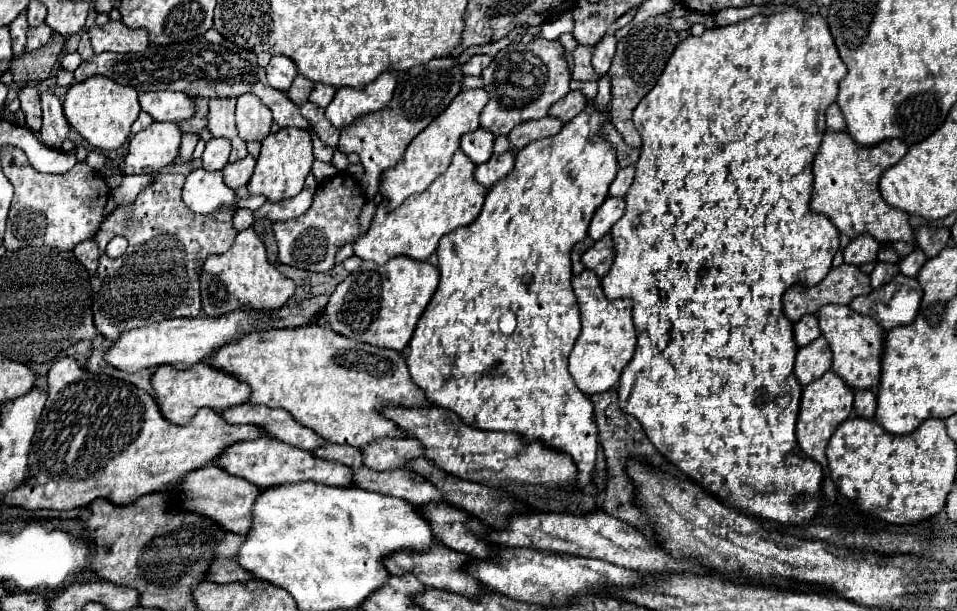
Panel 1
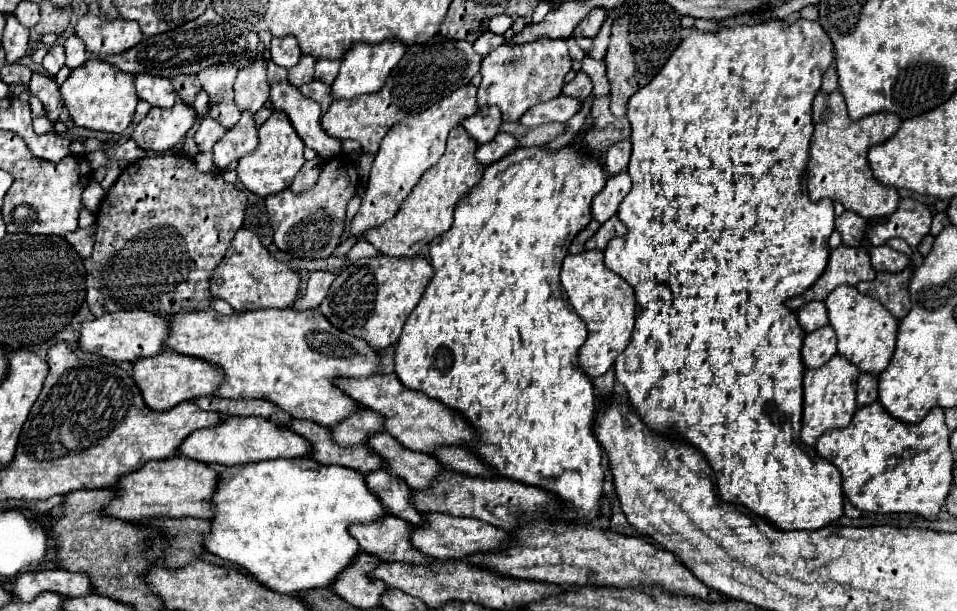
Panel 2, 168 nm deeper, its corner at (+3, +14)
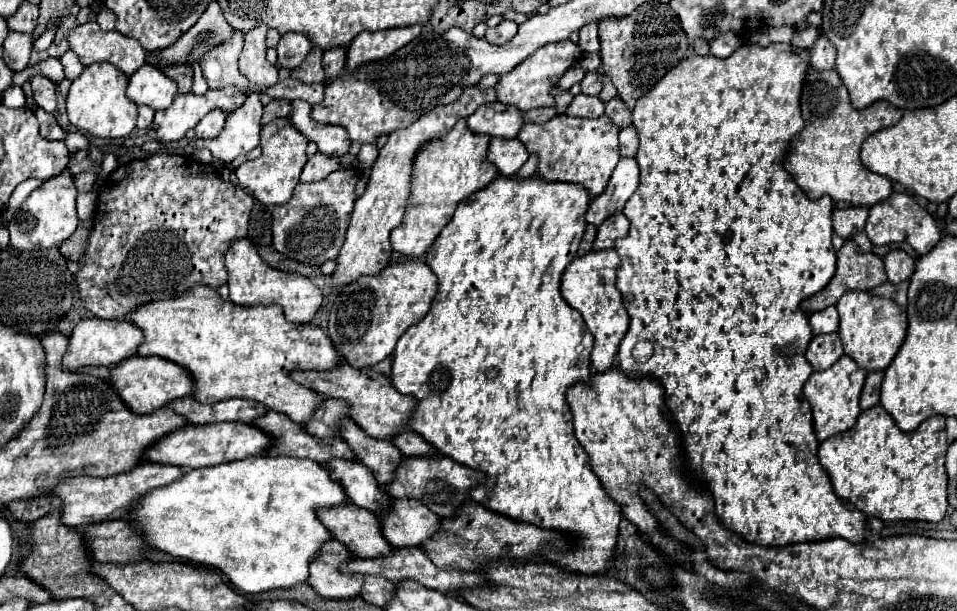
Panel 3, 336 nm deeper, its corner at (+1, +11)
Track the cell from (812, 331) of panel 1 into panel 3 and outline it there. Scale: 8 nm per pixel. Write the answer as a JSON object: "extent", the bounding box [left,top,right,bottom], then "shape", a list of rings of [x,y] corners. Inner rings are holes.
{"extent":[810,307,838,335],"shape":[[[826,307],[822,311],[812,313],[810,315],[810,327],[812,327],[814,335],[838,331],[838,311],[836,311],[836,307]]]}

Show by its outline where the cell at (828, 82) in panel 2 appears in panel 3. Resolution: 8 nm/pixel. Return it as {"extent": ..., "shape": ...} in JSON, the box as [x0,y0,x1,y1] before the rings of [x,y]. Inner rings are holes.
{"extent":[810,35,836,69],"shape":[[[820,35],[818,41],[810,47],[810,63],[814,69],[834,69],[834,59],[836,59],[836,49],[834,45]]]}

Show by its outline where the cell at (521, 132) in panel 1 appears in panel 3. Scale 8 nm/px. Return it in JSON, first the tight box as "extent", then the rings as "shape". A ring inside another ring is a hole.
{"extent":[566,95,604,117],"shape":[[[576,95],[570,107],[566,109],[568,115],[574,117],[602,117],[604,115],[604,101],[600,97],[590,97],[590,95]]]}

